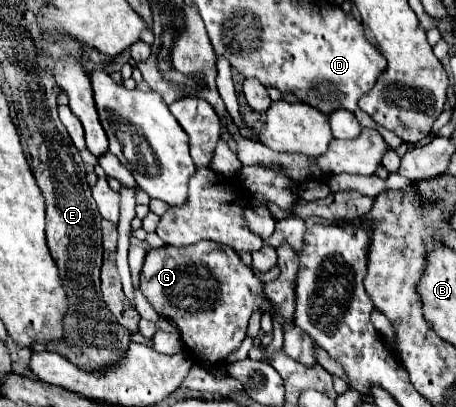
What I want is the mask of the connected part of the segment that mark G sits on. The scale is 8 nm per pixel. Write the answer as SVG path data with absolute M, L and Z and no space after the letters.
M199 241L197 245L189 245L189 247L151 249L147 253L147 259L141 271L141 291L149 299L149 303L155 307L157 313L163 313L165 317L177 323L177 329L185 345L197 351L209 363L225 361L227 355L241 345L241 341L247 335L249 317L255 311L269 313L269 315L273 315L275 311L275 307L269 303L269 299L263 293L263 283L253 275L251 267L243 265L239 255L233 249L225 251L221 245L213 241Z

